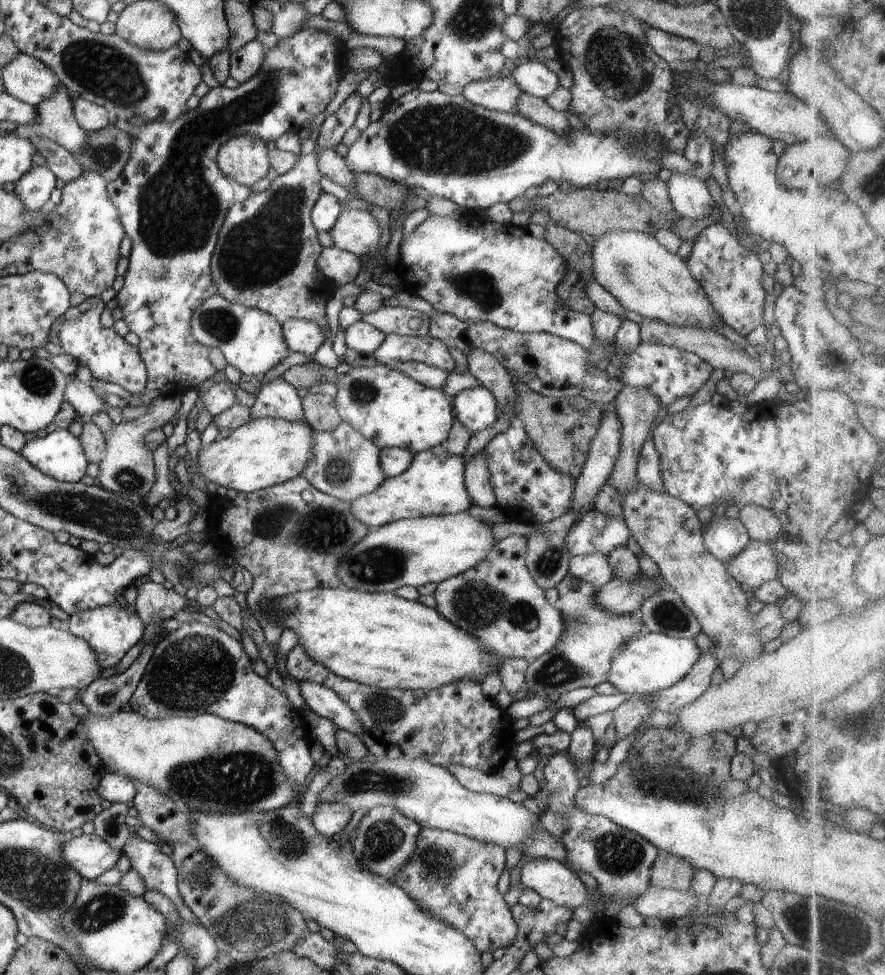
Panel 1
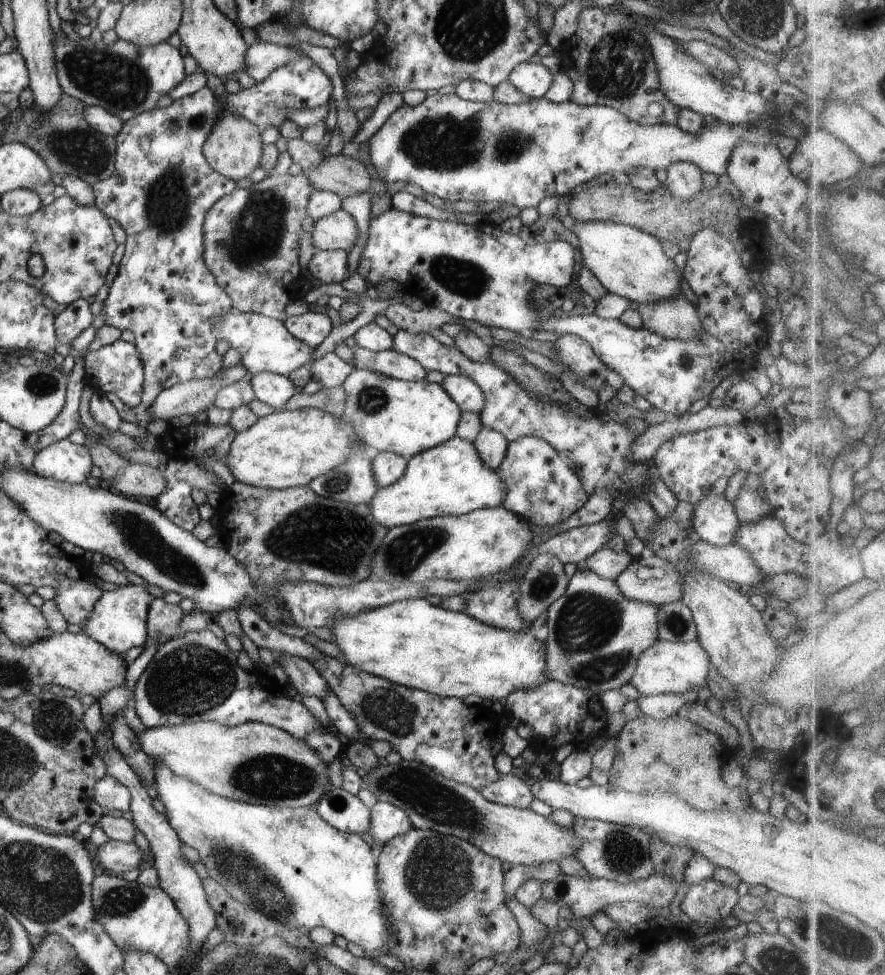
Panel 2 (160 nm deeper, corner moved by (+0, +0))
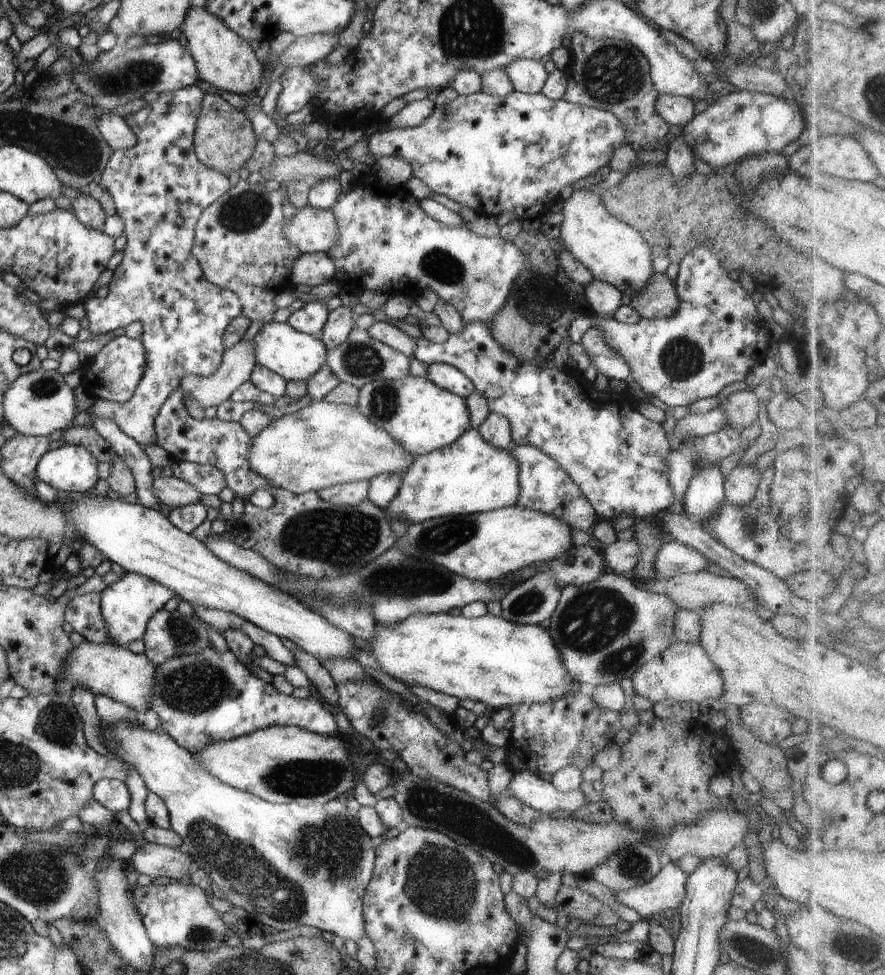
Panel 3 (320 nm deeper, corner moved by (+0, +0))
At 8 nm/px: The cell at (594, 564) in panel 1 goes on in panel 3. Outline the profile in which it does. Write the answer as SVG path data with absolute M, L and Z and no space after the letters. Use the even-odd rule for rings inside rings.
M636 539L614 541L601 547L607 570L620 575L630 575L638 561L642 558L642 547Z

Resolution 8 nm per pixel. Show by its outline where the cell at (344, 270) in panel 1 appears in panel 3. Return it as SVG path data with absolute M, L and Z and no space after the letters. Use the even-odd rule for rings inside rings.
M302 253L293 264L290 282L295 286L316 286L336 281L336 265L326 253Z

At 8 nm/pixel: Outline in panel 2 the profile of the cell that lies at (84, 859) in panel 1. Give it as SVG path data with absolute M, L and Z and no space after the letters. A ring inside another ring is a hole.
M109 840L97 847L96 866L101 873L122 877L128 870L141 870L145 861L145 852L134 842Z

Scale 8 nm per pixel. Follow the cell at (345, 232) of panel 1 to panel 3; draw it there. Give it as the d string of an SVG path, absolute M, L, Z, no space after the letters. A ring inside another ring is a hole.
M307 205L285 220L283 235L301 253L325 253L338 240L338 222L329 209Z

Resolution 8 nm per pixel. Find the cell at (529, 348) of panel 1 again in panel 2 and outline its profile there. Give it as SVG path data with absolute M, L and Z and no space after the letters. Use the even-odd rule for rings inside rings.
M565 334L554 343L560 354L560 361L555 362L571 368L584 385L593 388L595 392L604 384L612 386L614 390L625 384L623 376L607 367L582 337Z

